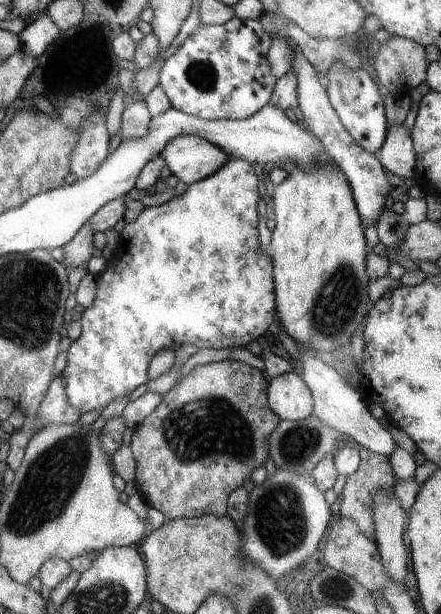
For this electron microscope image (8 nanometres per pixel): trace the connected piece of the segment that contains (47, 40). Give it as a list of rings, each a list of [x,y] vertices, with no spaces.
[[[48,16],[38,18],[18,35],[22,53],[37,58],[60,35],[60,32],[59,27]]]

